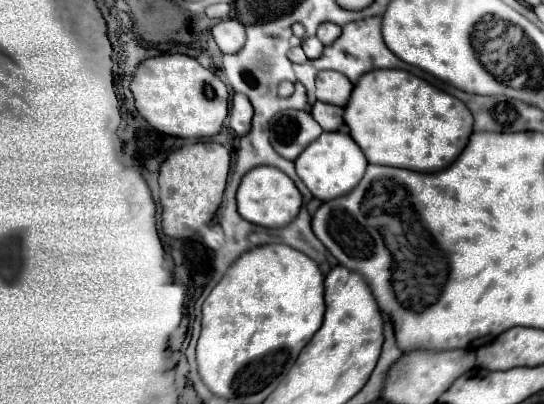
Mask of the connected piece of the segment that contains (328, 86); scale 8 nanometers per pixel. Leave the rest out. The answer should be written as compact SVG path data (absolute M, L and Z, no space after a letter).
M319 72L317 74L317 100L319 102L331 102L331 100L349 100L353 90L353 84L349 82L347 76L339 72Z

